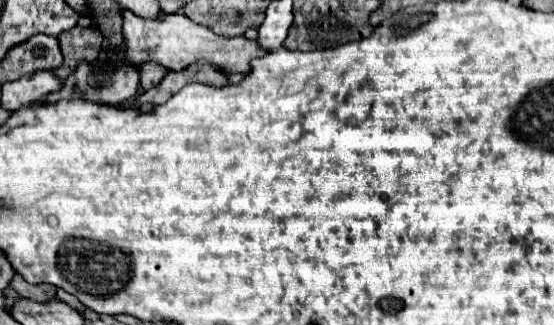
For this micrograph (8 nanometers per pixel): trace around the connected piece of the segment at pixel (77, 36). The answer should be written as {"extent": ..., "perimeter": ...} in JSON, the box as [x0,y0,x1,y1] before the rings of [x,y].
{"extent":[54,23,102,81],"perimeter":[[[78,23],[70,31],[64,31],[64,35],[60,35],[58,41],[64,55],[64,63],[62,67],[54,69],[54,73],[64,81],[70,73],[74,73],[80,61],[88,59],[94,61],[98,57],[102,45],[102,33],[94,25]]]}

